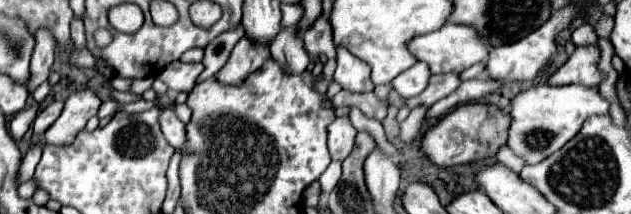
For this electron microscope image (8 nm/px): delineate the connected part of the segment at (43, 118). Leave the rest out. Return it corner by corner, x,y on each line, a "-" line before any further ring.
53,100
43,112
39,112
39,116
37,116
35,122
33,122
33,130
35,130
37,134
43,134
43,132
59,118
61,110
63,110
63,102

